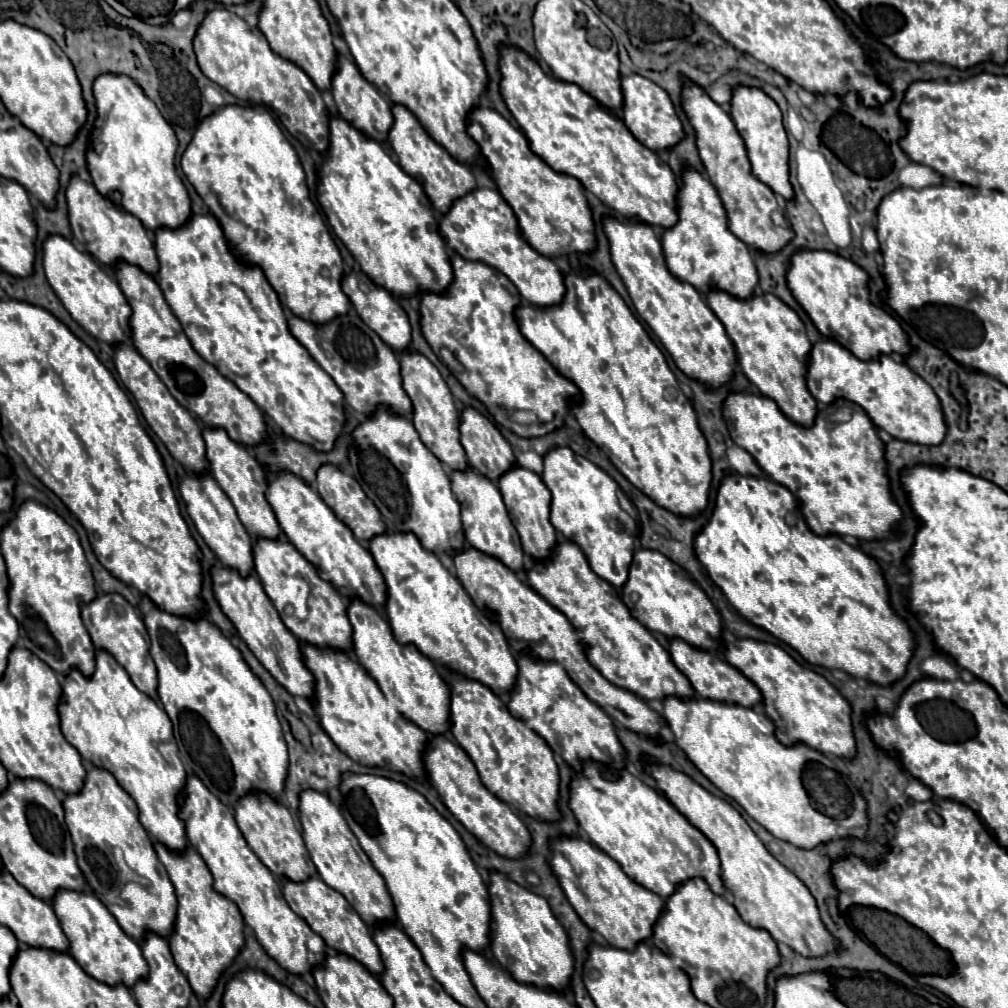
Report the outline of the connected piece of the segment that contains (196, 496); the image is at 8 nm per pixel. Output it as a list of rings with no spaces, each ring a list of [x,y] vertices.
[[[186,474],[178,486],[180,486],[180,494],[186,502],[188,514],[192,518],[192,522],[196,524],[196,530],[200,532],[204,542],[214,550],[214,554],[218,556],[222,566],[236,570],[242,578],[250,576],[254,572],[254,542],[248,536],[246,528],[240,524],[230,498],[222,492],[222,488],[216,484],[216,480],[212,476],[198,478],[194,474]]]

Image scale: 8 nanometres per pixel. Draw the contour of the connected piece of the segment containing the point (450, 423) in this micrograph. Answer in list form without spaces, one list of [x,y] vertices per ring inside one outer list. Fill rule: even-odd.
[[[404,352],[400,356],[400,366],[402,366],[404,390],[414,404],[412,422],[414,422],[422,442],[450,470],[468,470],[468,458],[460,444],[460,432],[458,432],[460,412],[456,408],[456,402],[454,402],[444,378],[440,376],[436,366],[426,356],[416,354],[416,352]]]

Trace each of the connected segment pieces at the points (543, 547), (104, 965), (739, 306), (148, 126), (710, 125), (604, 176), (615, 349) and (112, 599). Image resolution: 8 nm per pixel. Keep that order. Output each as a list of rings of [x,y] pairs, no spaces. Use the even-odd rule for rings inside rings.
[[[514,466],[510,472],[506,472],[500,478],[500,492],[502,492],[504,504],[508,508],[510,520],[520,534],[524,552],[532,560],[536,560],[536,556],[548,556],[548,552],[552,552],[552,544],[558,544],[558,536],[548,520],[548,504],[550,504],[552,496],[548,492],[548,488],[544,488],[544,482],[540,480],[540,476],[536,476],[530,470],[524,470],[520,466]]]
[[[60,890],[52,900],[52,908],[70,940],[70,956],[84,968],[84,972],[88,972],[88,976],[96,976],[96,980],[104,984],[124,984],[126,988],[132,988],[132,984],[148,972],[148,964],[144,956],[140,956],[140,944],[124,934],[116,918],[94,894]]]
[[[712,290],[706,298],[712,312],[724,324],[730,340],[734,342],[740,368],[748,380],[762,396],[776,400],[788,420],[796,420],[796,424],[804,424],[804,428],[808,428],[808,424],[816,418],[818,404],[806,386],[812,344],[798,314],[772,294],[758,294],[750,300],[738,300],[726,292]]]
[[[98,76],[94,96],[98,106],[94,146],[98,148],[88,150],[86,160],[96,190],[106,198],[120,192],[116,206],[136,216],[146,230],[160,228],[160,224],[164,224],[164,228],[180,228],[180,224],[192,216],[192,202],[176,174],[174,156],[178,140],[170,124],[128,76]]]
[[[684,80],[682,106],[684,106],[684,112],[690,120],[690,124],[696,130],[696,146],[698,146],[702,164],[706,168],[708,180],[716,188],[718,196],[722,198],[724,208],[728,212],[730,232],[736,238],[740,238],[746,246],[750,246],[752,250],[780,252],[780,248],[784,248],[788,244],[788,240],[792,240],[792,236],[794,236],[792,226],[790,224],[778,226],[772,222],[772,212],[780,212],[780,214],[784,214],[784,212],[780,208],[776,194],[752,174],[752,166],[748,162],[748,152],[744,148],[744,140],[736,132],[736,126],[734,126],[730,114],[726,114],[714,100],[710,100],[700,86],[696,86],[688,80]]]
[[[502,46],[500,48],[500,92],[510,108],[514,120],[524,130],[530,148],[556,172],[574,176],[582,182],[582,186],[596,194],[608,208],[616,210],[620,216],[632,222],[652,224],[660,228],[672,228],[676,224],[676,188],[678,180],[670,166],[660,160],[660,156],[652,150],[648,150],[644,144],[640,144],[632,132],[624,126],[624,122],[618,116],[612,116],[604,106],[600,106],[590,94],[580,90],[576,84],[568,84],[562,80],[556,80],[554,76],[548,76],[546,70],[532,60],[528,54],[524,54],[518,48]]]
[[[576,272],[566,274],[566,298],[552,308],[520,306],[516,310],[522,334],[542,356],[582,392],[582,402],[574,406],[572,414],[586,432],[586,436],[606,452],[610,462],[624,474],[632,486],[652,496],[660,508],[676,512],[676,516],[698,516],[708,508],[712,484],[712,460],[708,444],[698,426],[692,404],[682,394],[676,376],[666,364],[664,354],[650,340],[644,326],[634,318],[616,290],[598,274],[586,278]]]
[[[104,594],[92,600],[88,606],[82,604],[82,620],[88,628],[88,634],[96,646],[96,650],[106,650],[114,656],[114,660],[128,672],[132,684],[148,694],[152,700],[158,702],[158,680],[156,680],[156,666],[148,654],[150,648],[150,636],[146,632],[146,626],[142,618],[138,616],[136,608],[132,608],[120,594]]]

